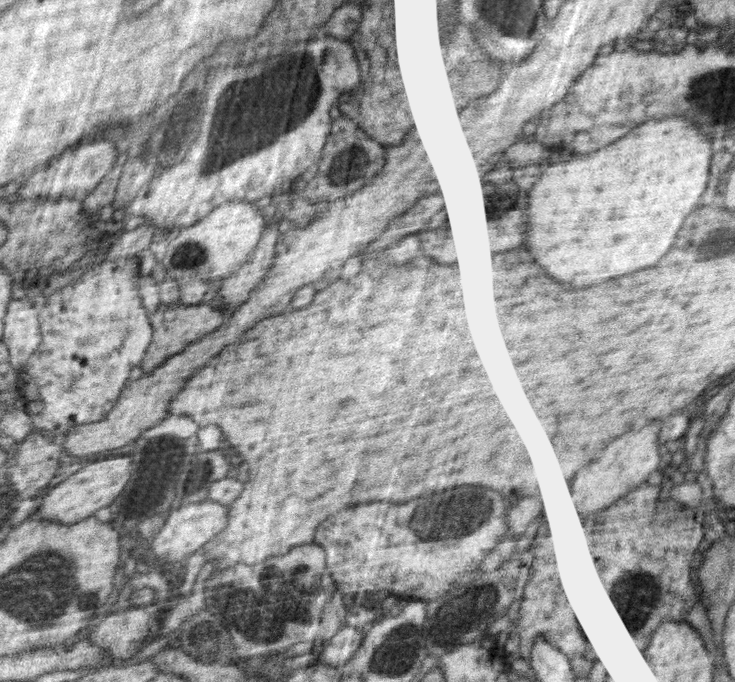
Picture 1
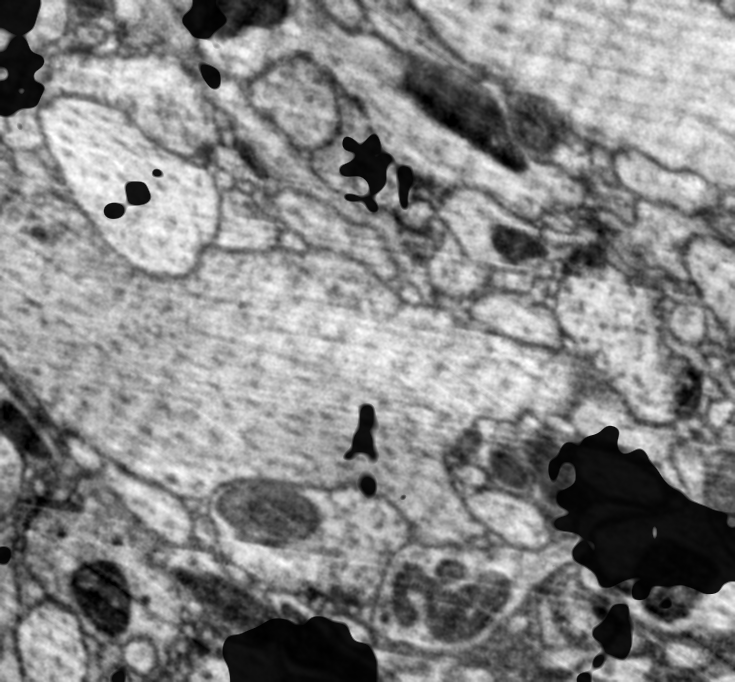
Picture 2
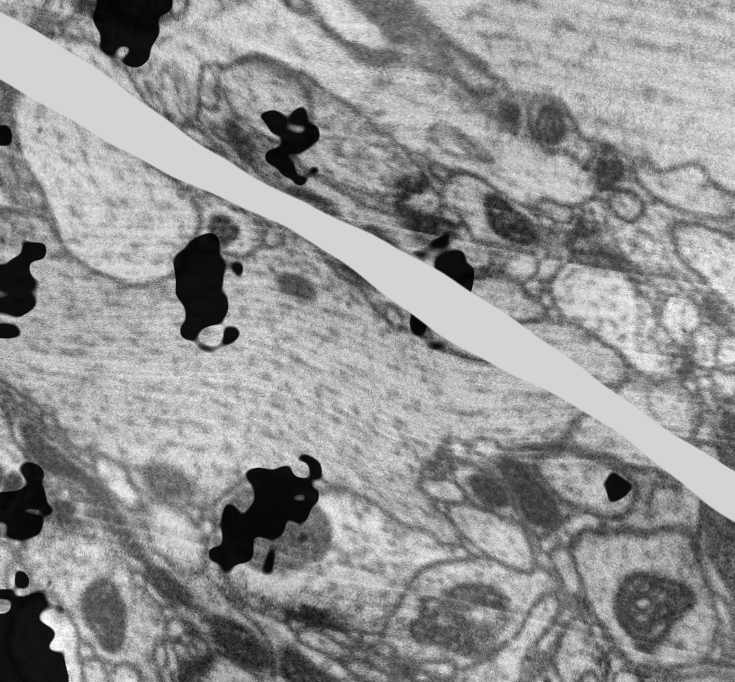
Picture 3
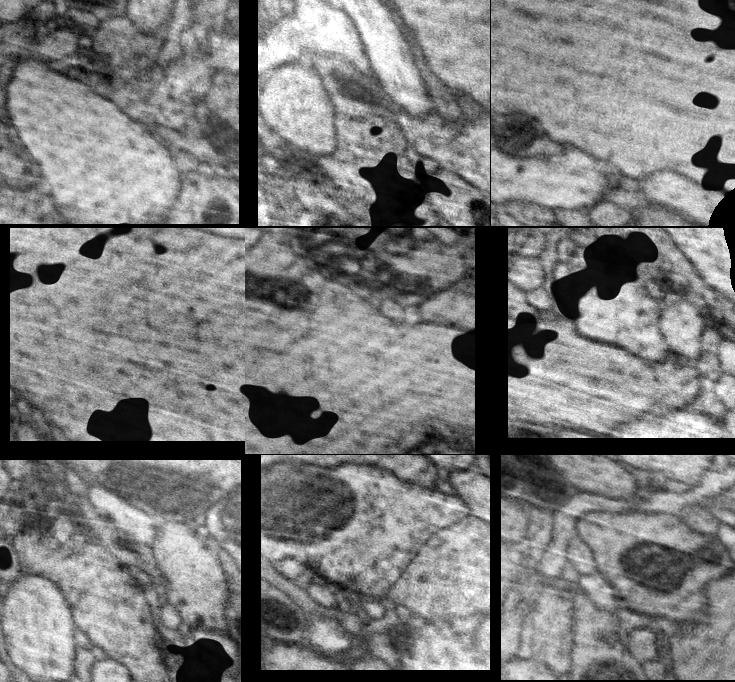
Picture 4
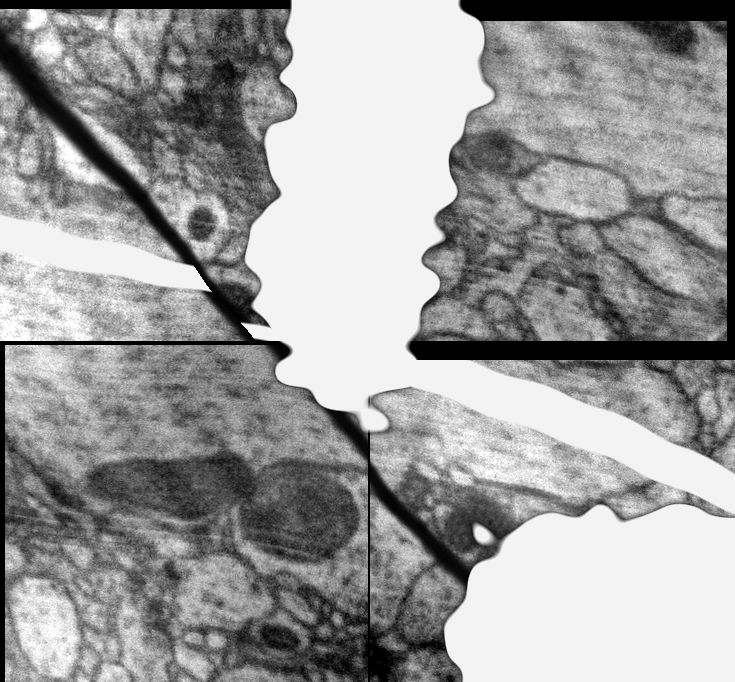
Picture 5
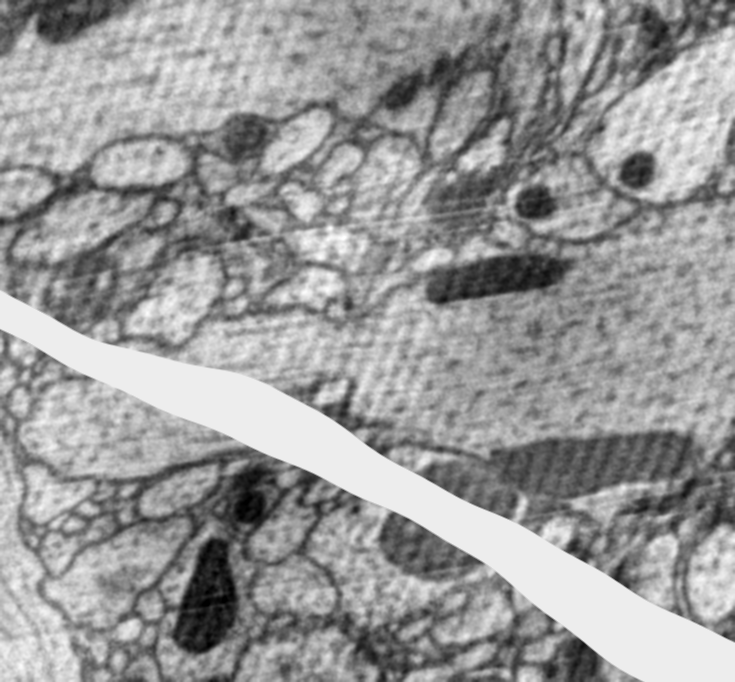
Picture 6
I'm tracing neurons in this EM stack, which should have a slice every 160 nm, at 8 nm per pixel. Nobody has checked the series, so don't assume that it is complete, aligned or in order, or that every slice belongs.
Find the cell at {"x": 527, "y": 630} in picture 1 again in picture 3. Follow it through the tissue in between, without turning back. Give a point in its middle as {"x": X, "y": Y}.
{"x": 122, "y": 625}

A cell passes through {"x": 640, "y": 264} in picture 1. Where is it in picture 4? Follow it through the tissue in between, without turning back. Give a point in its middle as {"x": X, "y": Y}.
{"x": 102, "y": 168}

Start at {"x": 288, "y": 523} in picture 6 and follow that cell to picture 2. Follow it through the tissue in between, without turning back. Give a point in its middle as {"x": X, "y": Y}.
{"x": 524, "y": 525}

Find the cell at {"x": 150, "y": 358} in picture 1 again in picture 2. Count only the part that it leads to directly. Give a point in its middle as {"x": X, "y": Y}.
{"x": 514, "y": 314}

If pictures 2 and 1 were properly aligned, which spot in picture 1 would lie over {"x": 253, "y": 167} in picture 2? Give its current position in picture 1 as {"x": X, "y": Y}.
{"x": 499, "y": 162}

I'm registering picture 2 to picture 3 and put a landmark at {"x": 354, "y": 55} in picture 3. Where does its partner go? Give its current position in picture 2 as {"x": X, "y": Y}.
{"x": 365, "y": 54}

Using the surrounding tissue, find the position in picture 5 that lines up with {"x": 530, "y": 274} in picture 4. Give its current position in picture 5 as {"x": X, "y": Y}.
{"x": 505, "y": 295}

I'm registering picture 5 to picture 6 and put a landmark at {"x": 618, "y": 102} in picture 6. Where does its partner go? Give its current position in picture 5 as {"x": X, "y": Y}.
{"x": 101, "y": 128}

